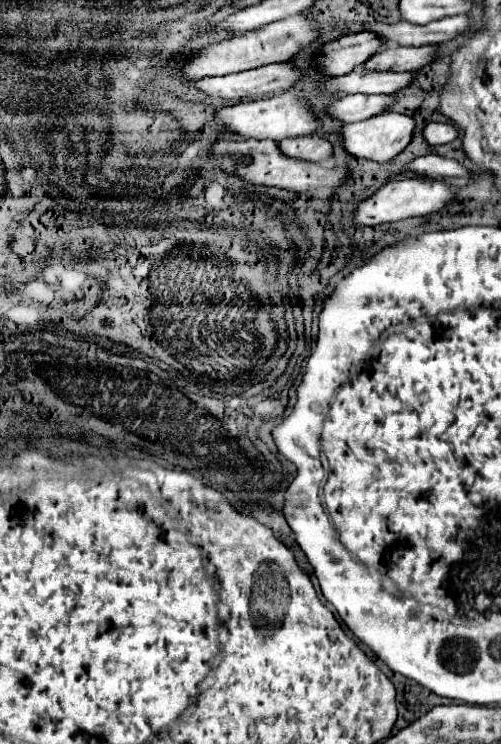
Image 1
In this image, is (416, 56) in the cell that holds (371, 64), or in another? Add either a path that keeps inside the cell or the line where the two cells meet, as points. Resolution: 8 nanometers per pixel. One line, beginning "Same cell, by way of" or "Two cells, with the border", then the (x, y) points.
Same cell, by way of (374, 62)

